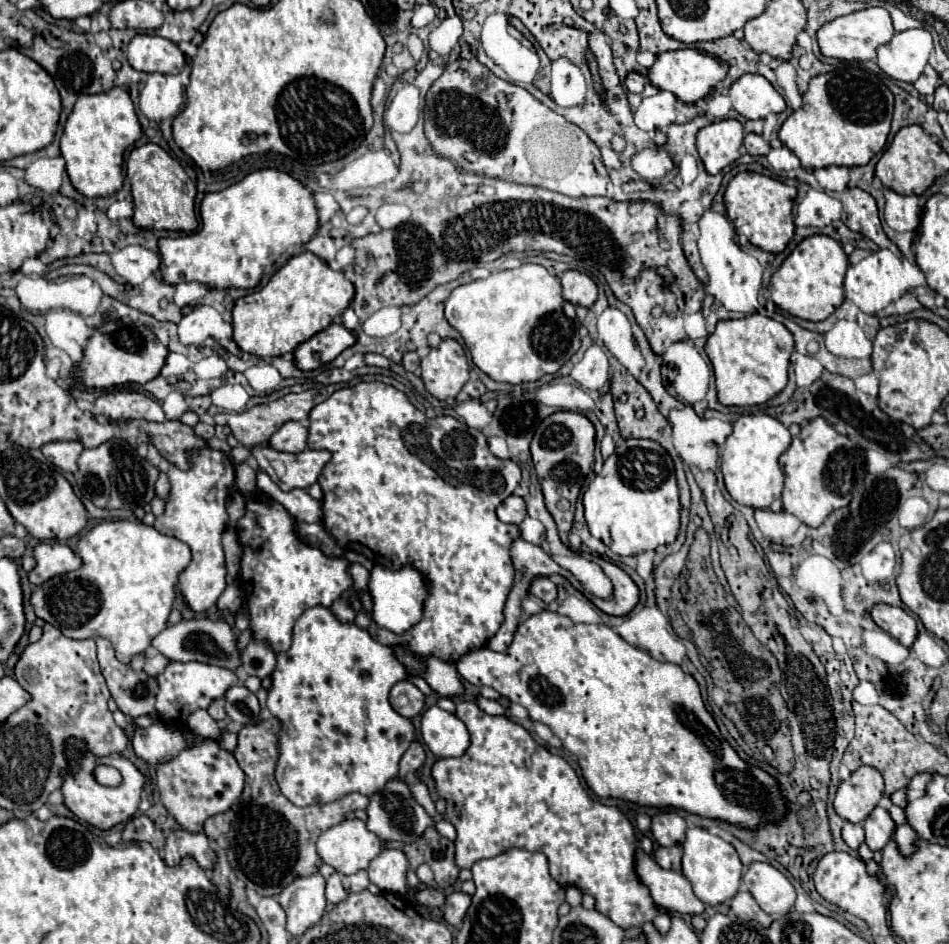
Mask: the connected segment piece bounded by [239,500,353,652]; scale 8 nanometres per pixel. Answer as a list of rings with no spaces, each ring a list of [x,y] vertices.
[[[247,500],[247,512],[239,520],[239,544],[243,548],[241,556],[241,582],[251,588],[251,602],[245,604],[245,612],[251,612],[251,628],[257,640],[267,640],[275,652],[285,652],[291,646],[295,620],[301,616],[305,608],[311,606],[331,606],[343,592],[353,586],[353,578],[349,574],[351,562],[347,558],[329,558],[319,548],[311,548],[293,532],[293,518],[279,502],[257,502]]]

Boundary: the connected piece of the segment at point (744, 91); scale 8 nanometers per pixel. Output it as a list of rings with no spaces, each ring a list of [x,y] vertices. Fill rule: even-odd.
[[[759,74],[741,76],[731,88],[729,98],[733,108],[749,120],[763,120],[769,114],[785,110],[783,96]]]

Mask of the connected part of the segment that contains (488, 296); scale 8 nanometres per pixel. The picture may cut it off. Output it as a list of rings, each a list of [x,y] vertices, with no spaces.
[[[521,264],[515,270],[495,272],[485,280],[473,280],[455,288],[445,302],[445,318],[461,334],[471,352],[471,360],[481,372],[495,382],[521,384],[535,382],[545,374],[555,374],[579,350],[579,326],[575,320],[565,316],[563,302],[561,282],[557,276],[549,274],[549,270],[539,264]]]

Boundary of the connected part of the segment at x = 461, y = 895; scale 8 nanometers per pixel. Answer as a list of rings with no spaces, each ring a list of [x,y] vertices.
[[[453,892],[451,896],[447,896],[447,902],[443,906],[443,914],[445,914],[445,920],[451,924],[451,926],[459,926],[465,918],[465,912],[467,908],[471,906],[471,896],[465,894],[465,892]]]

